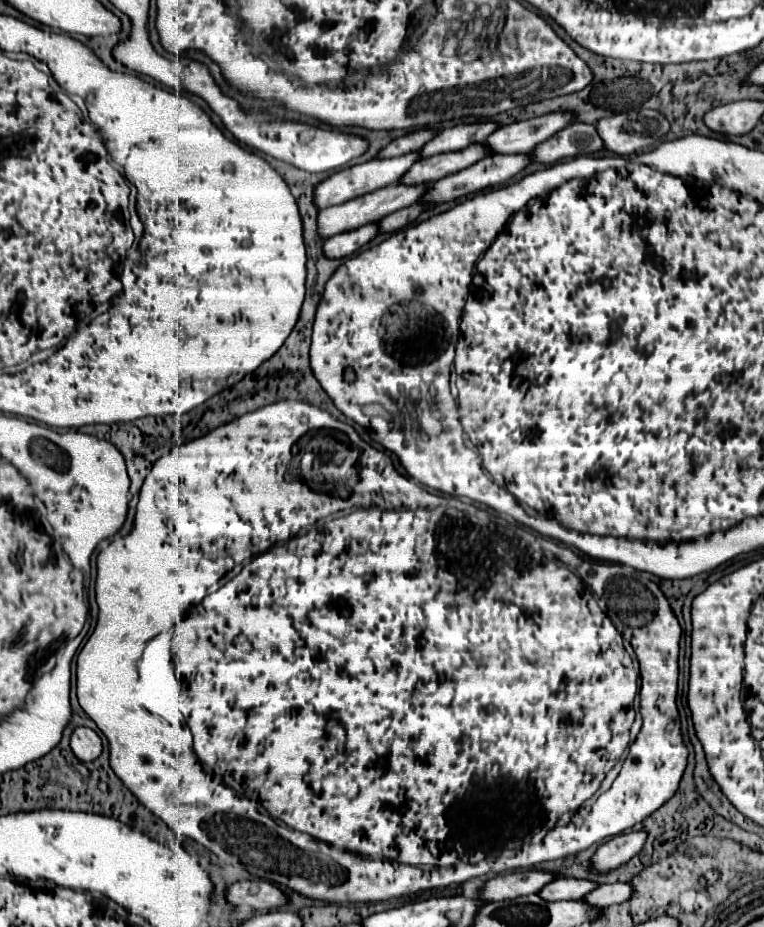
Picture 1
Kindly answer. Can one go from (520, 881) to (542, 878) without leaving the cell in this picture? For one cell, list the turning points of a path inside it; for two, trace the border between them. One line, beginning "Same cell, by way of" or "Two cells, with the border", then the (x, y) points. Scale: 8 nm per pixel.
Same cell, by way of (529, 885)

